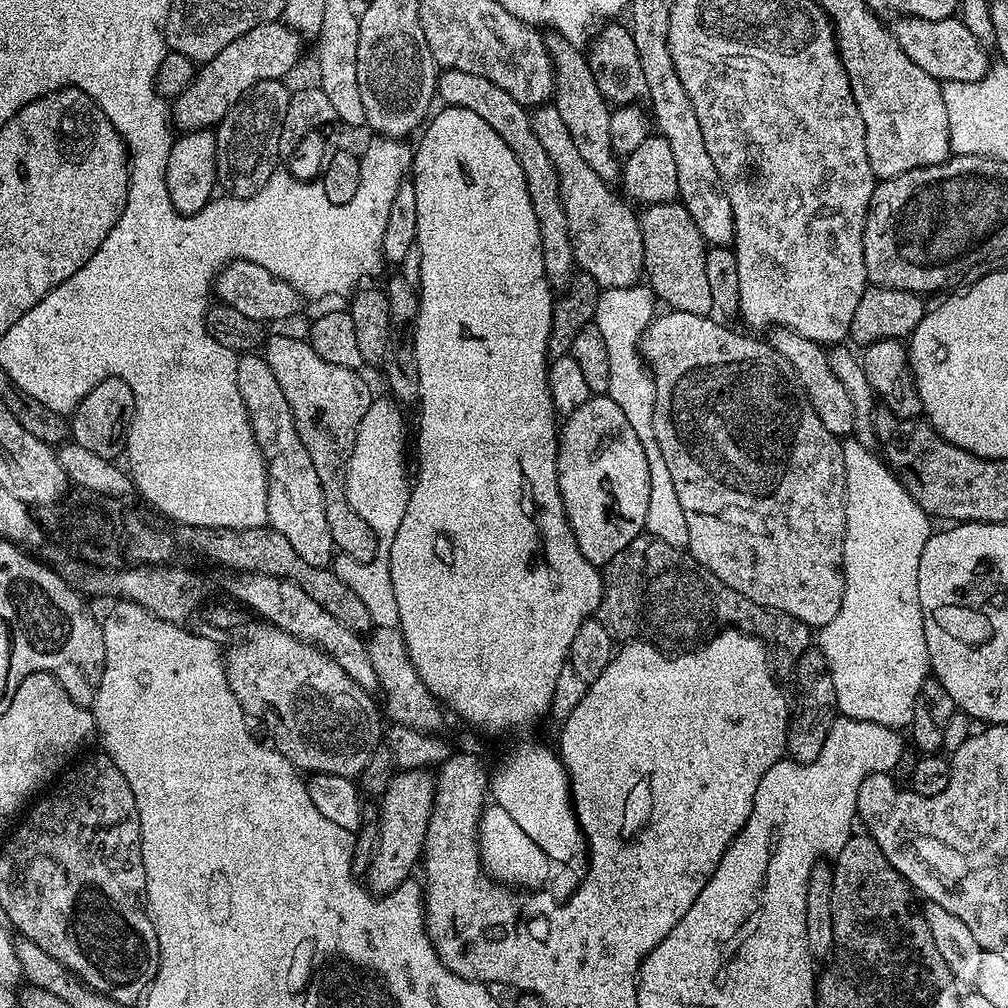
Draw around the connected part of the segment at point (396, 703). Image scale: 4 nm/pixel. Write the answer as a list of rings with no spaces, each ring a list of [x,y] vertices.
[[[375,627],[369,635],[367,645],[370,662],[373,663],[374,672],[378,676],[380,692],[384,694],[382,708],[385,717],[389,717],[391,723],[404,727],[425,732],[440,731],[438,729],[442,726],[443,709],[436,697],[430,694],[422,678],[418,677],[399,628]]]

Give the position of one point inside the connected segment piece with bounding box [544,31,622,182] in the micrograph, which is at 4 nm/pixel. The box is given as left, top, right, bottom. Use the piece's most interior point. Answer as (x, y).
(587, 114)

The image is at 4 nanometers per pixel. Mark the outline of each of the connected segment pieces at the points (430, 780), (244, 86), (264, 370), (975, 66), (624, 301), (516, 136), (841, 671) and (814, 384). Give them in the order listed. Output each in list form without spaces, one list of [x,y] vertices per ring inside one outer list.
[[[427,767],[397,771],[390,786],[379,797],[380,833],[376,843],[376,852],[372,856],[372,865],[366,873],[366,884],[373,893],[391,894],[397,886],[417,871],[424,855],[424,843],[428,837],[428,823],[434,806],[436,777]]]
[[[283,22],[254,26],[254,30],[242,34],[242,38],[234,38],[222,54],[199,65],[190,86],[174,100],[170,112],[175,127],[184,132],[194,132],[219,125],[225,114],[258,82],[284,80],[287,72],[300,60],[300,44],[302,37]]]
[[[240,354],[236,358],[238,374],[238,394],[246,406],[250,426],[258,446],[264,455],[264,464],[268,468],[268,524],[307,564],[315,568],[326,568],[333,563],[334,549],[330,538],[330,525],[326,523],[326,502],[322,498],[322,482],[318,482],[318,470],[310,462],[310,450],[302,446],[302,438],[296,429],[294,414],[274,370],[260,354]]]
[[[905,16],[897,19],[894,24],[894,35],[896,41],[906,50],[910,62],[922,66],[926,74],[930,74],[938,81],[950,82],[978,82],[990,67],[988,52],[985,45],[959,18],[949,18],[947,20],[927,20],[917,16]]]
[[[637,282],[621,288],[603,289],[598,298],[598,310],[594,322],[598,330],[602,330],[602,338],[606,342],[606,351],[610,357],[610,386],[606,395],[614,402],[618,402],[622,414],[626,414],[626,422],[630,422],[634,434],[638,434],[638,442],[642,442],[642,450],[646,454],[646,462],[650,470],[650,506],[646,506],[644,523],[647,535],[658,538],[662,542],[670,542],[670,546],[675,548],[687,549],[690,534],[686,530],[686,514],[682,514],[678,493],[674,491],[670,470],[666,470],[666,462],[662,459],[658,438],[654,438],[656,387],[652,381],[652,373],[645,364],[643,356],[640,355],[640,339],[652,325],[657,312],[658,301],[655,292],[651,287]]]
[[[445,68],[439,73],[436,94],[441,101],[444,99],[443,103],[447,107],[478,114],[478,118],[485,120],[486,126],[490,126],[490,130],[494,130],[494,134],[502,138],[504,147],[514,150],[514,158],[518,158],[518,166],[522,166],[522,174],[526,174],[526,190],[530,190],[534,218],[538,218],[538,234],[542,238],[542,266],[546,266],[546,278],[553,289],[567,288],[577,266],[572,253],[570,230],[566,226],[566,210],[562,210],[554,162],[550,162],[550,154],[542,146],[542,142],[538,142],[538,134],[534,134],[529,109],[514,102],[514,98],[506,94],[502,86],[494,86],[490,78],[478,78],[478,74],[466,74],[464,70],[453,68]]]
[[[848,438],[841,443],[840,449],[846,470],[844,593],[840,613],[819,629],[818,647],[828,663],[830,678],[834,678],[840,716],[904,730],[912,722],[914,698],[918,698],[922,682],[930,676],[922,606],[918,602],[918,558],[922,558],[922,550],[932,537],[934,525],[928,513],[900,485],[900,477],[877,453],[875,456],[872,448]]]
[[[773,327],[767,333],[766,339],[771,348],[778,354],[782,354],[782,358],[786,358],[786,362],[790,362],[804,391],[804,398],[810,402],[810,406],[814,406],[814,414],[818,414],[822,426],[826,426],[826,430],[830,430],[830,434],[834,434],[838,438],[851,437],[856,431],[854,426],[856,407],[854,402],[850,402],[850,393],[846,391],[846,386],[842,386],[838,374],[834,374],[834,370],[830,370],[828,352],[810,338],[802,338],[802,334],[789,328]]]

